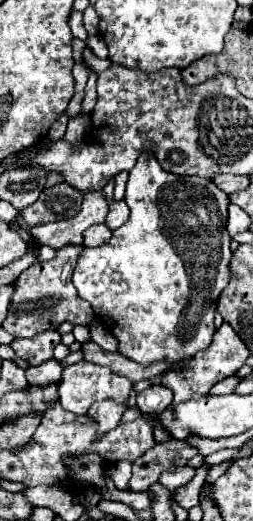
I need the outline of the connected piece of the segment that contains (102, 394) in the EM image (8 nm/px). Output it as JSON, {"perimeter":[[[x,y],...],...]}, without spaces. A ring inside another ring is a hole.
{"perimeter":[[[88,361],[68,365],[62,371],[60,405],[66,411],[84,415],[94,401],[114,399],[128,401],[132,383],[106,367],[98,367]]]}

